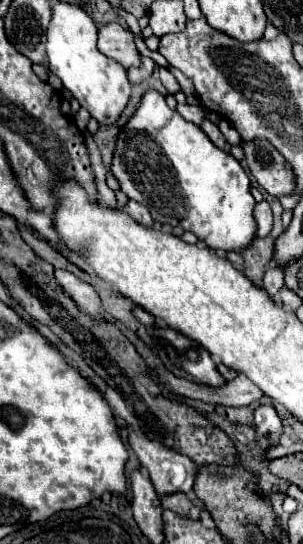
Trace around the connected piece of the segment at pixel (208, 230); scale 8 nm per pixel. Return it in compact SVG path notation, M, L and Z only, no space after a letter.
M150 88L142 94L142 100L126 126L120 130L114 158L110 166L112 174L120 182L122 192L140 202L148 204L152 218L160 224L168 226L182 226L184 230L190 230L198 236L200 242L204 242L208 248L222 248L226 252L230 250L242 250L250 246L256 234L256 222L252 218L254 210L254 198L250 194L250 180L244 168L232 158L232 154L222 152L216 148L210 138L192 122L184 120L176 110L168 108L164 96Z

